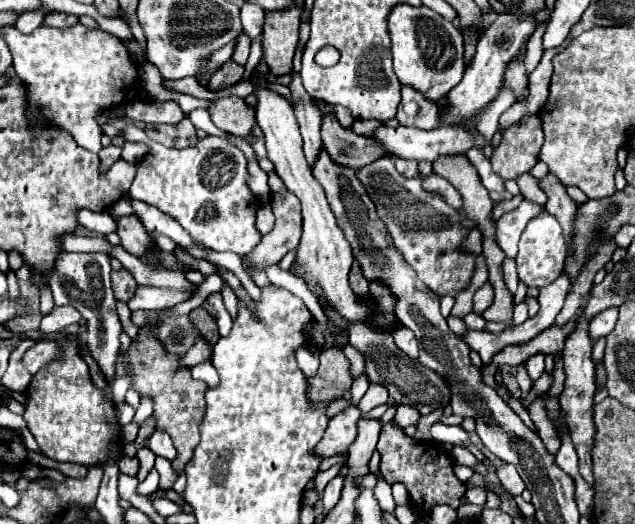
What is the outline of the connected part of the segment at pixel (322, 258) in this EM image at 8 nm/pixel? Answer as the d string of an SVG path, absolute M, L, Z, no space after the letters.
M259 62L257 70L261 72L261 76L251 78L251 80L257 86L255 94L257 94L259 102L255 106L255 114L257 114L257 124L263 130L267 158L273 162L277 176L301 200L301 206L303 206L303 236L297 246L291 274L295 274L307 282L307 286L313 290L313 294L321 302L321 308L325 310L329 322L335 328L347 332L347 326L351 322L361 322L361 318L365 318L365 310L361 310L361 302L357 302L357 294L349 288L349 282L347 282L351 262L353 262L351 246L345 240L345 236L341 234L341 228L337 226L333 212L329 210L325 190L321 190L321 184L313 178L311 168L307 166L307 160L303 156L303 142L301 142L299 126L297 126L297 120L293 114L293 106L277 92L265 88L267 80L263 76L269 74L269 68L263 62Z

